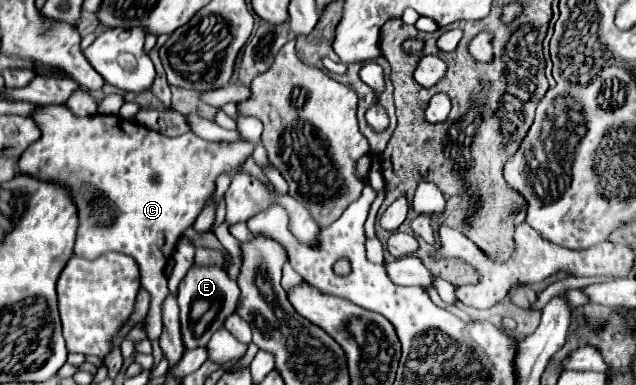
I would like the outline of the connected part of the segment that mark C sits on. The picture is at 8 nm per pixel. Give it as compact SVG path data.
M38 105L32 119L40 125L42 137L32 143L24 155L18 159L18 169L22 173L32 173L42 181L56 181L66 185L80 211L80 227L74 245L74 253L80 257L100 257L106 251L120 251L136 259L140 265L140 283L150 293L150 313L146 317L146 331L150 339L158 339L162 333L162 303L168 297L168 285L164 277L164 267L172 257L178 239L186 227L190 227L198 213L202 211L206 199L216 189L216 177L226 171L236 173L240 161L252 155L254 145L260 141L262 121L256 117L238 115L238 131L244 137L240 143L210 143L194 133L182 137L164 137L150 131L136 121L126 121L116 115L92 115L92 117L72 117L64 105Z

